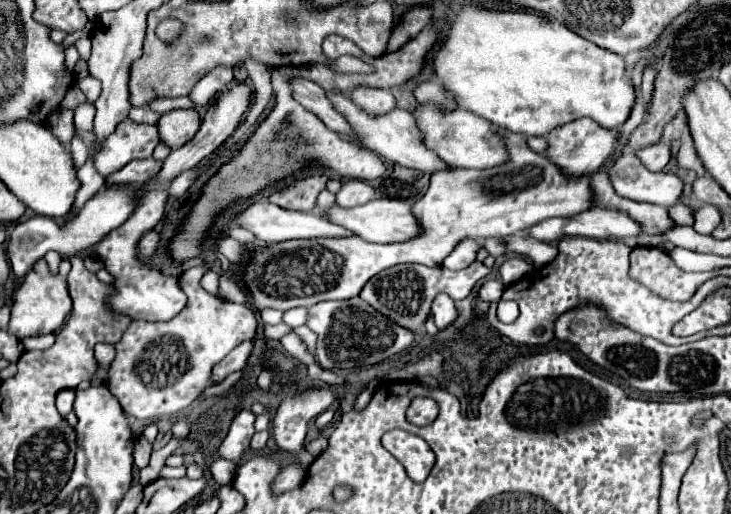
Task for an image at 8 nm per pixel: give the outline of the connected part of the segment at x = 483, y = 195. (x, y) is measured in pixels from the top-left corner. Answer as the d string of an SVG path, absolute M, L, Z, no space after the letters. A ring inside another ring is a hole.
M494 129L500 137L506 141L508 159L492 169L444 169L434 171L430 175L430 187L422 199L418 199L412 207L412 213L420 225L420 233L408 241L400 243L388 243L388 245L374 245L368 241L362 241L356 235L350 237L318 237L318 239L294 239L294 241L282 241L272 243L266 247L256 245L248 251L244 265L242 265L242 289L250 297L250 303L256 311L264 309L280 309L288 311L292 307L312 307L322 301L338 301L338 299L350 299L360 293L364 283L374 277L376 273L394 267L398 263L422 263L426 267L440 267L444 257L456 247L458 241L472 237L476 241L484 241L488 237L506 237L518 231L524 231L544 219L550 217L572 217L576 213L582 213L590 209L592 205L592 191L588 187L588 179L566 179L556 165L552 165L542 155L530 151L526 147L526 137L512 133L508 129Z

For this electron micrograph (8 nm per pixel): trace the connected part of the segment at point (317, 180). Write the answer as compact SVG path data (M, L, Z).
M312 175L304 179L286 179L282 189L270 193L270 201L294 211L312 211L316 207L318 193L326 187L326 175Z

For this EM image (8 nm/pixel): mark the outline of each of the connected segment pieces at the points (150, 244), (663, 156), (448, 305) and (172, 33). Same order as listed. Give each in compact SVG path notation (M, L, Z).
M148 231L144 237L142 237L142 243L138 243L138 251L144 255L144 257L150 257L156 253L160 245L160 233L156 231Z
M658 143L658 145L650 145L646 149L636 151L636 155L640 157L640 161L644 163L646 169L650 171L662 171L670 159L670 145L668 143Z
M438 295L432 303L432 317L438 329L446 329L458 319L458 309L454 307L454 301L446 295Z
M166 19L166 21L162 21L162 23L158 25L156 34L162 41L172 43L172 39L180 33L180 29L182 29L182 25L180 25L178 21L174 21L174 19Z

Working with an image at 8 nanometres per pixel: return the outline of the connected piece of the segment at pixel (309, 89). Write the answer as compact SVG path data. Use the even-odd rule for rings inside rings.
M294 77L290 81L290 89L292 89L292 97L302 105L306 107L308 111L312 111L316 117L322 119L322 123L336 131L336 133L346 133L346 135L352 135L350 133L350 127L346 125L346 119L334 111L334 107L330 105L330 101L326 99L324 95L324 89L310 81L310 79L302 79L302 77Z

